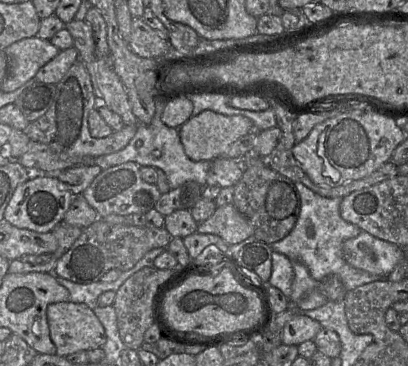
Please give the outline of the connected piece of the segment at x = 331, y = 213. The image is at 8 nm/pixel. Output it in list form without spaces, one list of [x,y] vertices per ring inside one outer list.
[[[294,182],[294,184],[301,198],[299,217],[293,230],[284,239],[271,244],[273,252],[287,256],[292,262],[303,263],[317,282],[327,276],[338,277],[347,292],[378,279],[386,279],[356,269],[344,259],[343,243],[357,237],[362,230],[341,217],[340,204],[343,197],[326,198],[316,194],[301,182]]]

